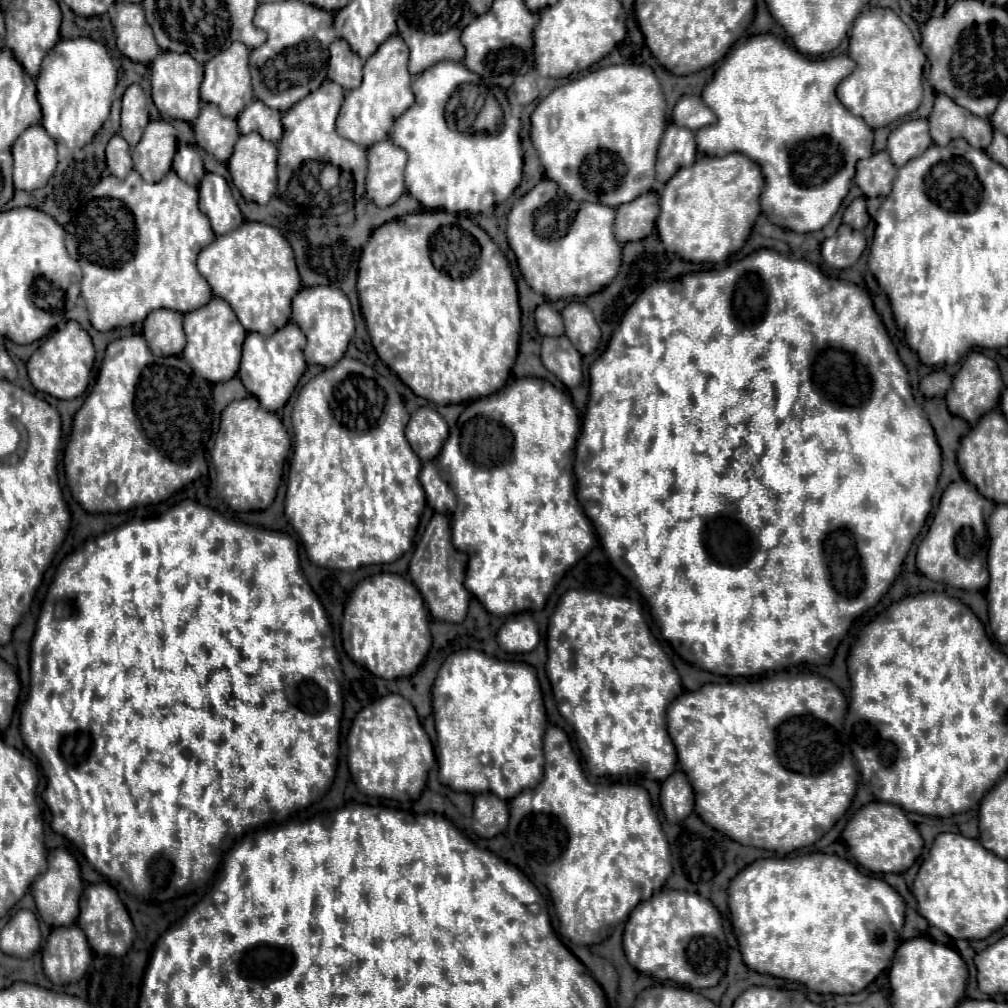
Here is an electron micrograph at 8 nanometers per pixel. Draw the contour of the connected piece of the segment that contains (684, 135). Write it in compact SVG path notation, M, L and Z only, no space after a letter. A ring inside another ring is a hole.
M669 124L657 152L657 182L665 184L679 168L691 166L697 156L697 146L693 132L689 128L677 128L677 124Z

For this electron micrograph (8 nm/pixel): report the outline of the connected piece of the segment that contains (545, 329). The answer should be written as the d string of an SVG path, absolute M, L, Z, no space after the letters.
M541 304L537 310L535 310L535 324L537 324L537 330L543 334L543 336L563 336L563 322L561 322L561 314L549 306L549 304Z

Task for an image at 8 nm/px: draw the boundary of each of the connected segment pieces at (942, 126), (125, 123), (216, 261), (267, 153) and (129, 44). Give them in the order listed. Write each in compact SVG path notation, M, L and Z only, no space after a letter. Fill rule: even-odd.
M945 94L935 98L929 126L931 138L939 146L947 146L953 138L965 138L973 148L985 150L993 138L993 126L987 118L973 116Z
M133 84L123 94L123 110L121 110L121 136L133 148L141 140L141 134L149 122L147 114L147 98L141 86Z
M243 222L241 228L217 236L201 250L197 268L209 282L213 296L229 302L247 332L271 336L289 322L291 300L301 290L301 278L289 242L277 228L263 222Z
M259 132L245 134L237 140L237 148L227 162L233 184L241 192L241 196L249 202L267 204L277 192L277 146L261 138Z
M117 2L113 26L117 48L133 62L149 64L161 54L161 48L157 46L155 36L145 22L145 12L139 4Z

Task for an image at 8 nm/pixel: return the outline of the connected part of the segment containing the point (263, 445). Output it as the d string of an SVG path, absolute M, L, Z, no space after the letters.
M255 396L231 402L221 414L221 426L211 452L217 468L217 490L225 504L235 512L265 510L275 498L289 448L291 440L283 422L275 412L263 410Z

